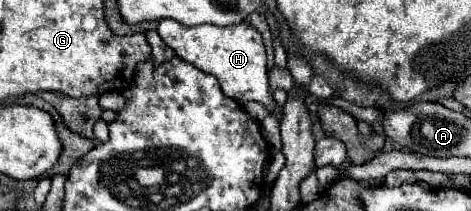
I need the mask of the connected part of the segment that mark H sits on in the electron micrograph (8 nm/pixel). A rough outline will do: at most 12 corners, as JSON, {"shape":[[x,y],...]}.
{"shape":[[249,23],[157,25],[177,57],[215,75],[237,103],[269,95],[261,33]]}

